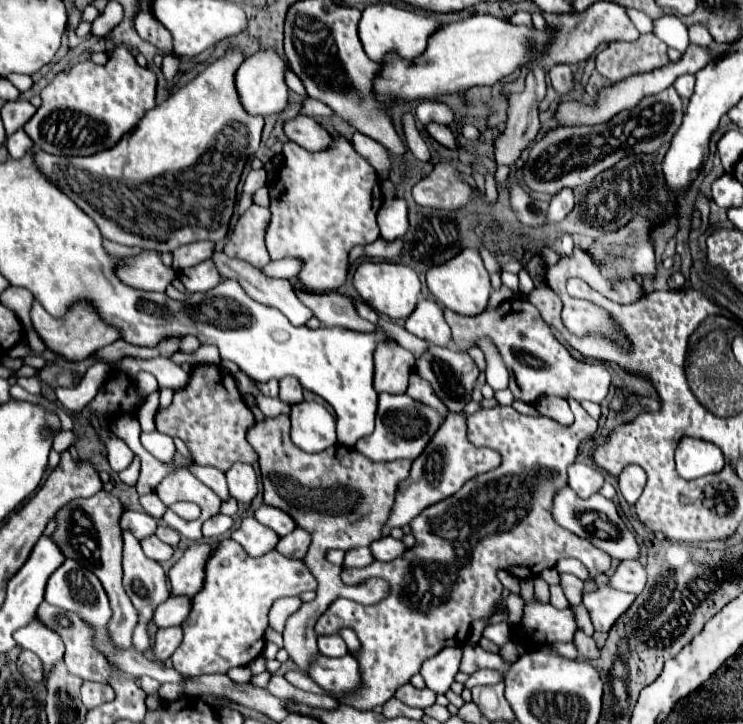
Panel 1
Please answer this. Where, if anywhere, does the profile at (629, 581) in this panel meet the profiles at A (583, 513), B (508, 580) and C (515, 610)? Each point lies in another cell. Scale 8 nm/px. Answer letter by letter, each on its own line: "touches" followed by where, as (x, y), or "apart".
A: touches (630, 560)
B: apart
C: apart

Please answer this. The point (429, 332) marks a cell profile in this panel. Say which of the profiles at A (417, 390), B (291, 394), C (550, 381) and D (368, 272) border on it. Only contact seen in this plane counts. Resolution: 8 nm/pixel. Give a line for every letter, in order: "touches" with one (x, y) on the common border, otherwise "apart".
A: apart
B: apart
C: touches (448, 325)
D: touches (413, 309)

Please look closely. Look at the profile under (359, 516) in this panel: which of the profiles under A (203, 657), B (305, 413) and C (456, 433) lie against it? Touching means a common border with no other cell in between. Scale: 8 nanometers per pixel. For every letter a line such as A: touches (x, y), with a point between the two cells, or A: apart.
A: touches (310, 573)
B: touches (299, 447)
C: touches (395, 497)

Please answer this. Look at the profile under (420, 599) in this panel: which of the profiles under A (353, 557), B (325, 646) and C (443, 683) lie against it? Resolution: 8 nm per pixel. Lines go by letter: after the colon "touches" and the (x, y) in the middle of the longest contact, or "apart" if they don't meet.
A: touches (358, 566)
B: touches (328, 634)
C: touches (437, 652)

